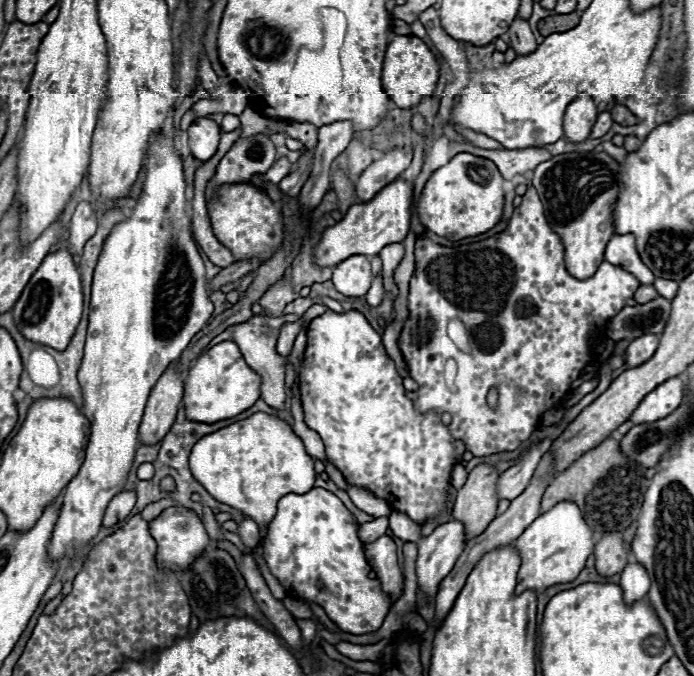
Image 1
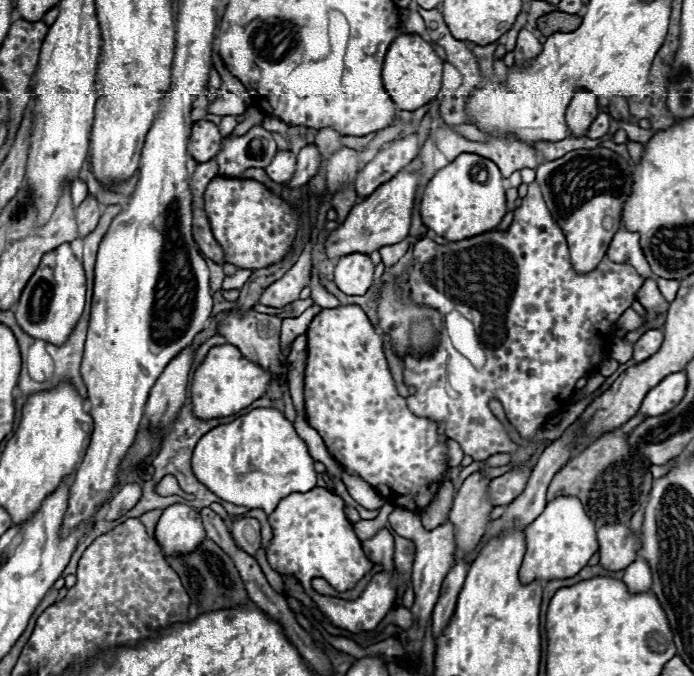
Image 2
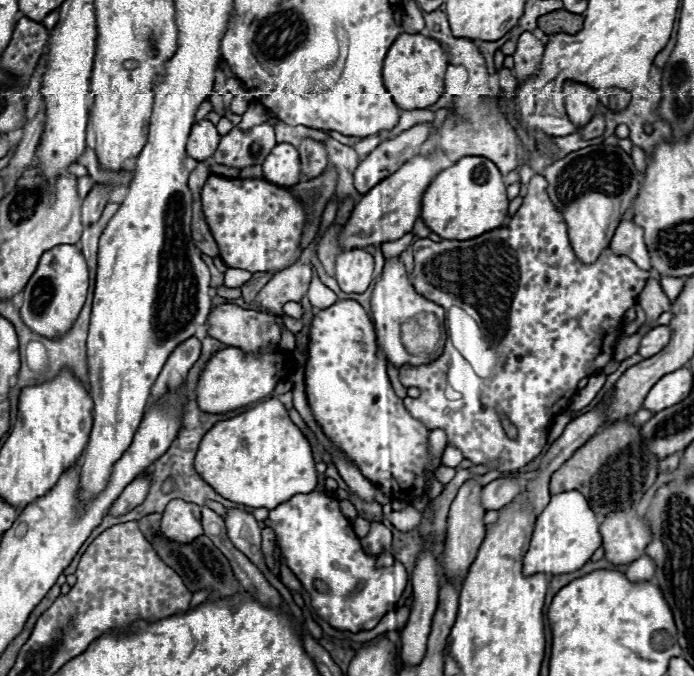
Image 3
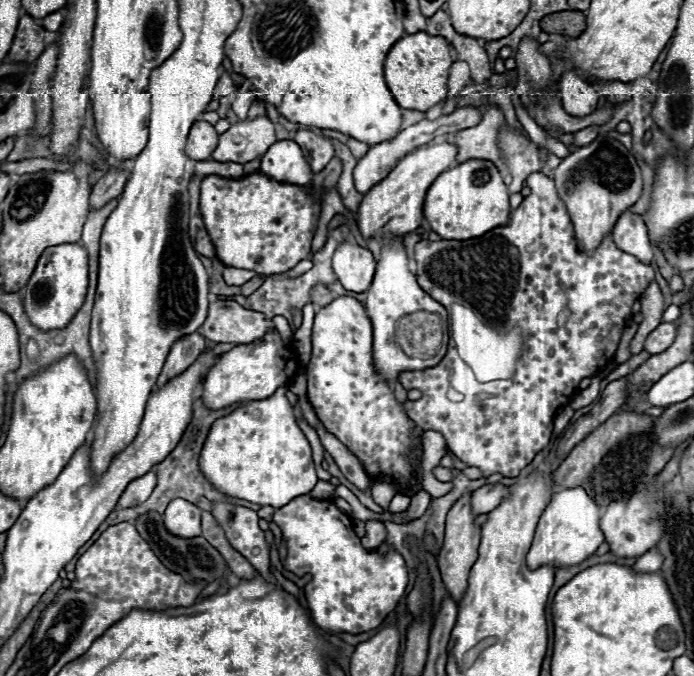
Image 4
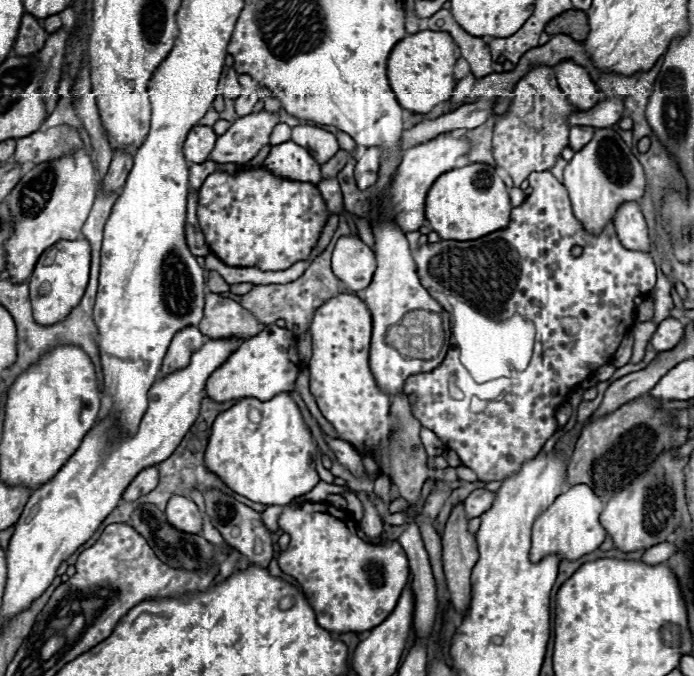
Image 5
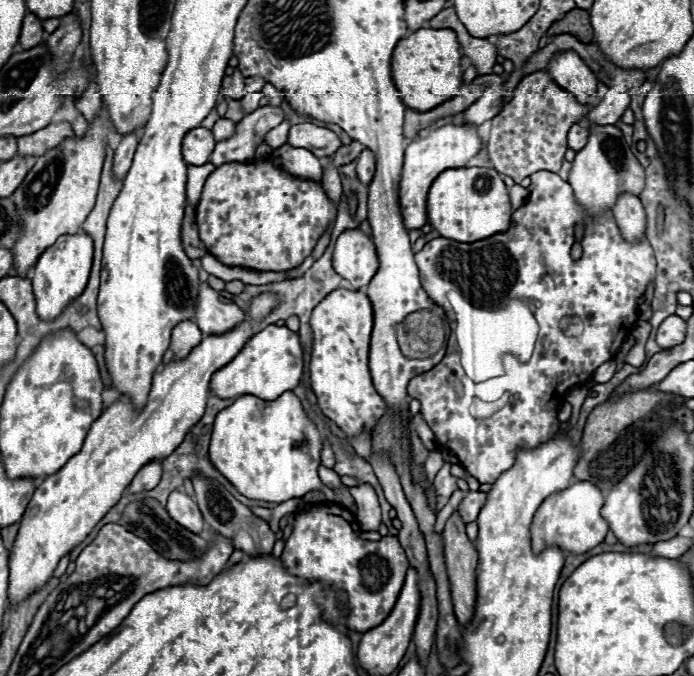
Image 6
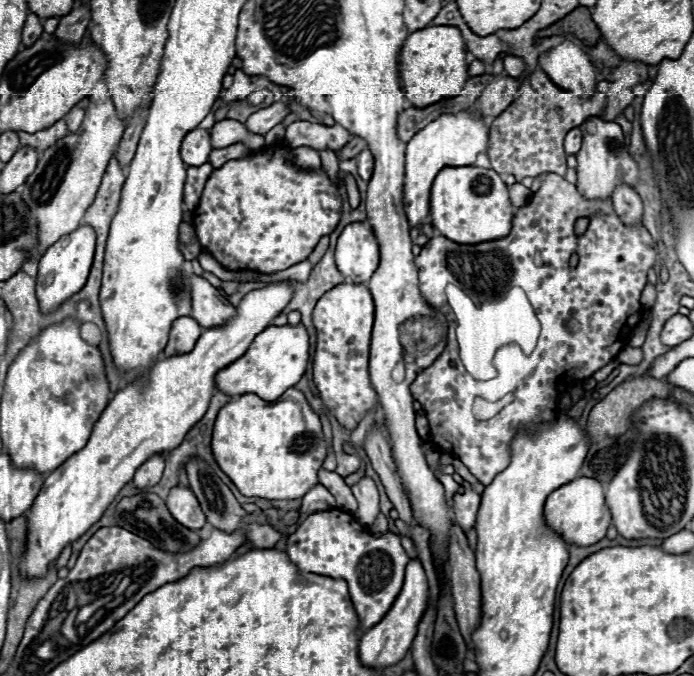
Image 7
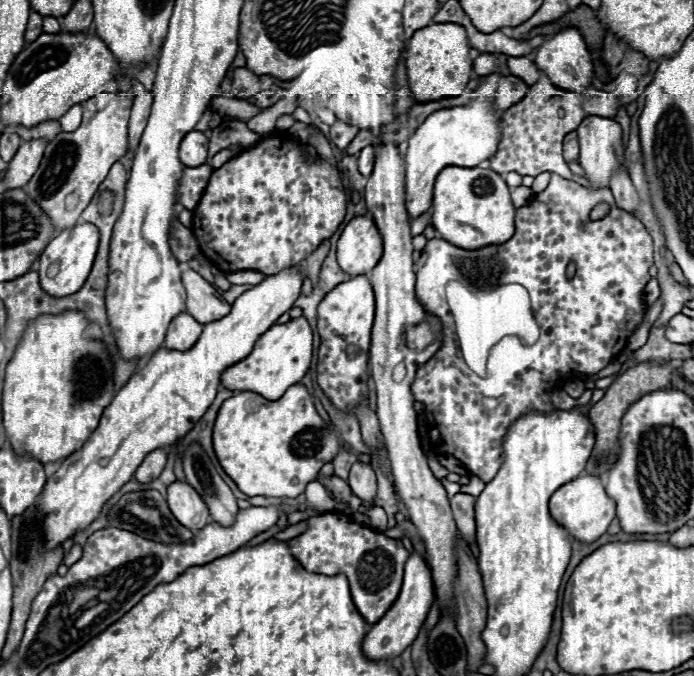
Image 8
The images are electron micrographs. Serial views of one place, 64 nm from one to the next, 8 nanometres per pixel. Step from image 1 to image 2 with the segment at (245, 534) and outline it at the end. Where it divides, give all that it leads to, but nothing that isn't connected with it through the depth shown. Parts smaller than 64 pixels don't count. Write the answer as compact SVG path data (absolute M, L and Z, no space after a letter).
M244 516L244 518L234 520L230 532L240 550L244 550L250 556L256 556L260 548L260 522L256 518Z

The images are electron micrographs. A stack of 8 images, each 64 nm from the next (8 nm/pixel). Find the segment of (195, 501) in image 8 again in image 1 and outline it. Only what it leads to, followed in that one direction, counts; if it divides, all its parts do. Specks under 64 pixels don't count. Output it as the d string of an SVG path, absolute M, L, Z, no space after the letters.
M170 506L166 508L152 524L150 524L150 534L158 542L158 554L156 558L160 560L160 566L170 568L170 570L180 570L180 566L188 566L204 546L208 546L208 534L204 530L202 520L188 508L184 506Z

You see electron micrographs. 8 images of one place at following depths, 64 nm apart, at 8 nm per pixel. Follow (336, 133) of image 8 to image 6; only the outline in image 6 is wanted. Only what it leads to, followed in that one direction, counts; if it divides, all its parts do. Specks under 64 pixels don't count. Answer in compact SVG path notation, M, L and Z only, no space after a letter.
M306 122L306 124L294 124L290 128L288 144L296 148L308 148L318 158L324 158L332 156L342 146L342 140L336 132Z

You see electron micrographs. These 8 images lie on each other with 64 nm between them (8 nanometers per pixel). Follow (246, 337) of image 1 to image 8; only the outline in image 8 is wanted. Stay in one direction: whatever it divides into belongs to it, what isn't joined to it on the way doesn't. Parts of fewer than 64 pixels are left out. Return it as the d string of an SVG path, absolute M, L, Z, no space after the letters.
M184 270L182 284L186 288L186 312L200 324L214 322L230 314L230 304L220 298L220 292L206 282L198 272Z

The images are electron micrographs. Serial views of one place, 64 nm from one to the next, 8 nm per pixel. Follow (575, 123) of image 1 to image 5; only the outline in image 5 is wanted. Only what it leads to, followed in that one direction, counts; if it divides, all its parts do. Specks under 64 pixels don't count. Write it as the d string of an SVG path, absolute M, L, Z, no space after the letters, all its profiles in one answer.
M572 58L562 60L554 66L556 80L564 96L578 108L578 110L590 110L600 102L600 94L586 72L584 66L576 64Z

